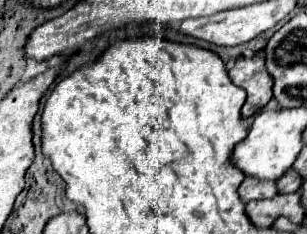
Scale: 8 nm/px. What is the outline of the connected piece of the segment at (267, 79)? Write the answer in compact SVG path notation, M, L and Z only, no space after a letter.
M242 55L236 65L228 71L230 79L242 87L248 97L242 107L242 117L248 119L256 115L272 99L272 77L266 71L264 59L260 55Z

